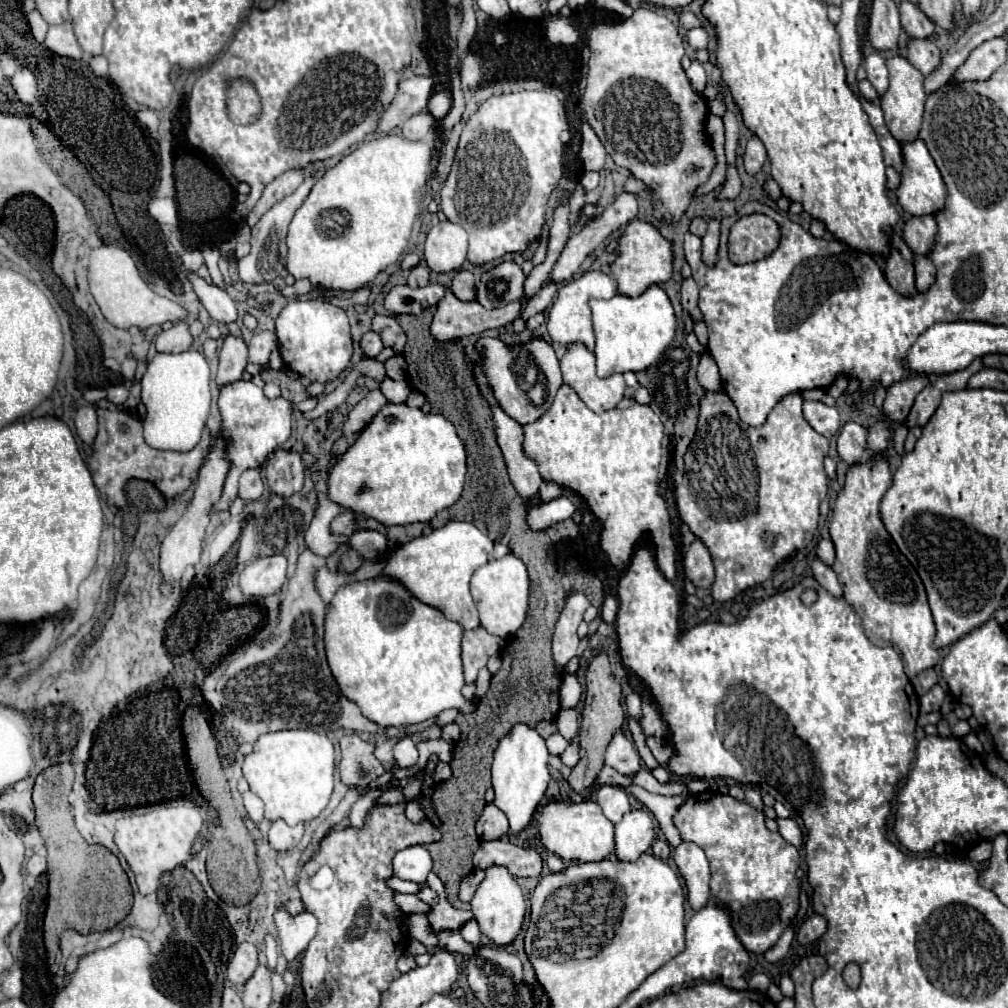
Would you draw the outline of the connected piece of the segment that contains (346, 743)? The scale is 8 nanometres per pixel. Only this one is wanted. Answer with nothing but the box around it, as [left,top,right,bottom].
[340,733,384,785]

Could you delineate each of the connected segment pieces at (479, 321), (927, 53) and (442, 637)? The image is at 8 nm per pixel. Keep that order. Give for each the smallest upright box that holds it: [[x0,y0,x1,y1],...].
[[430,289,526,341],[908,39,942,77],[324,577,476,727]]

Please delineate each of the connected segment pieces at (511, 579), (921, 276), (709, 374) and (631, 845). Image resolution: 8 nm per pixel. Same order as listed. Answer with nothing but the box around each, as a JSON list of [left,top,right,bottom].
[[470,553,530,639],[916,257,936,293],[698,353,722,391],[616,809,654,861]]

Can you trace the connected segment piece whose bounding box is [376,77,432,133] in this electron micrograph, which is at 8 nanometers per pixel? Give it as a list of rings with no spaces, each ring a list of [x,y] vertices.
[[[412,77],[402,81],[394,101],[384,111],[384,117],[378,123],[376,133],[390,133],[396,127],[402,127],[402,123],[412,115],[426,111],[430,95],[432,95],[432,77]]]

